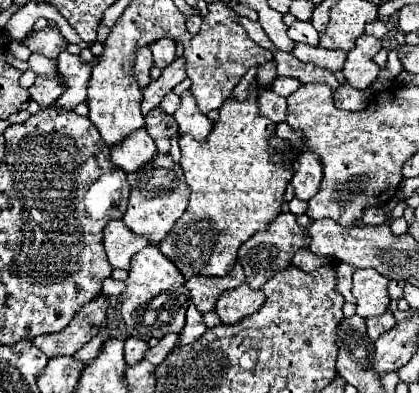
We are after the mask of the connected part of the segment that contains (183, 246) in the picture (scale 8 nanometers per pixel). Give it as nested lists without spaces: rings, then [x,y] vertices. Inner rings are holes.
[[[252,84],[244,102],[228,98],[220,108],[220,118],[206,140],[198,142],[188,134],[180,134],[180,166],[192,190],[186,212],[178,224],[168,232],[166,240],[158,244],[160,252],[168,256],[188,280],[194,274],[224,276],[236,262],[238,248],[258,230],[264,230],[270,220],[280,214],[286,184],[292,180],[292,164],[298,154],[294,150],[282,152],[270,146],[270,134],[276,134],[276,124],[260,116],[258,96],[270,84]],[[274,154],[284,154],[288,168],[274,162]]]

